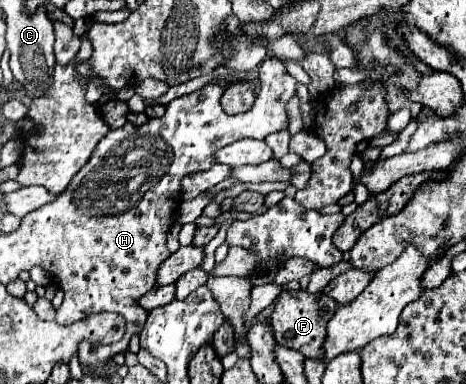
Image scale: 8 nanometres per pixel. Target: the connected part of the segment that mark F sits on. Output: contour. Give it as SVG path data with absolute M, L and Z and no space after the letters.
M282 289L276 303L274 303L274 311L270 315L276 343L282 345L282 347L300 351L306 359L316 359L316 357L320 359L322 343L324 343L324 337L326 337L326 325L333 317L336 308L337 303L332 298L322 295L322 293L310 295L302 289L298 289L298 291Z

